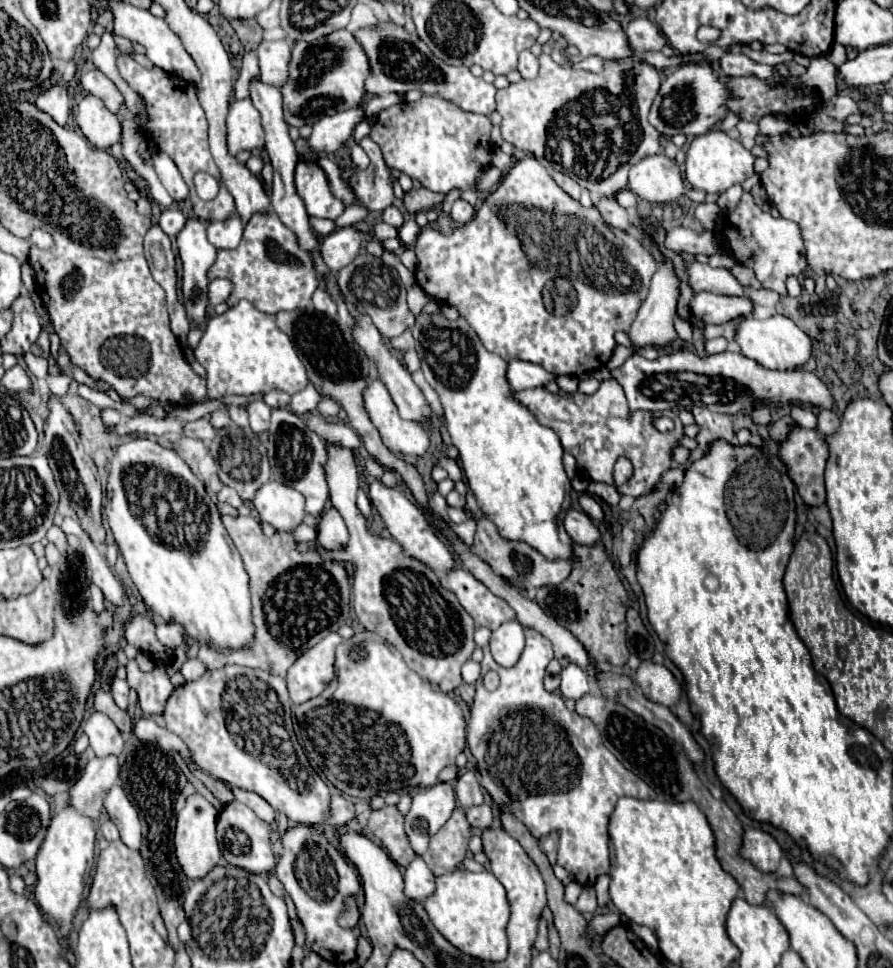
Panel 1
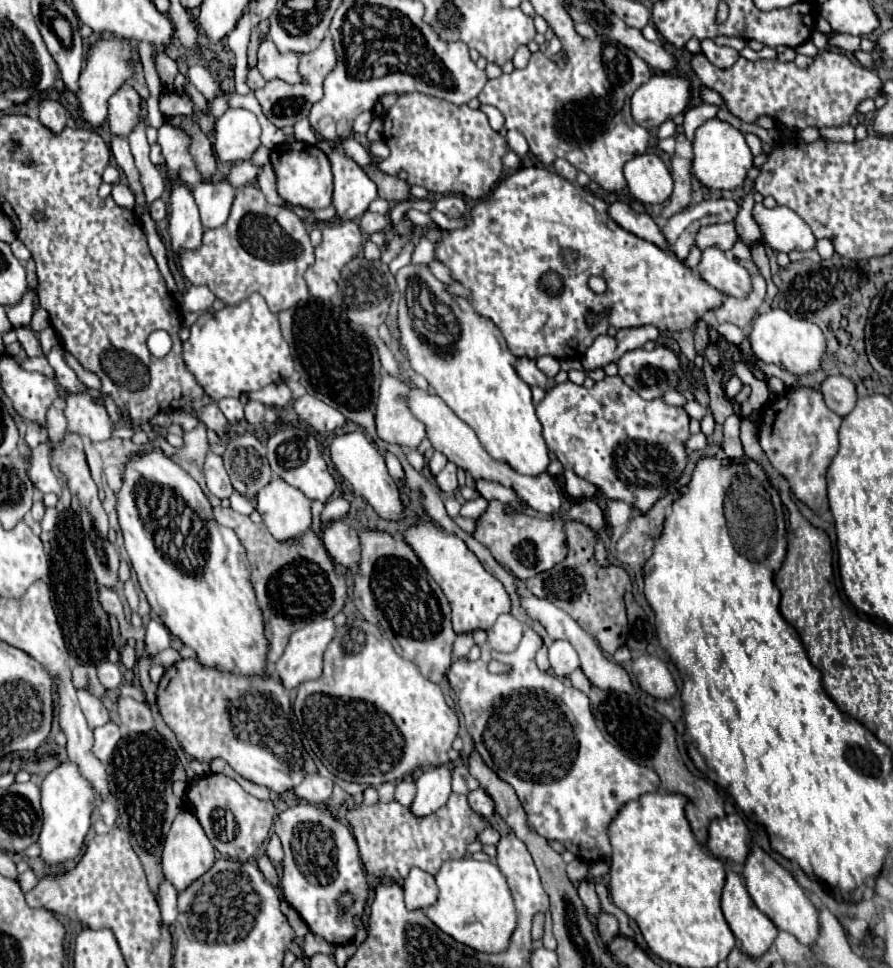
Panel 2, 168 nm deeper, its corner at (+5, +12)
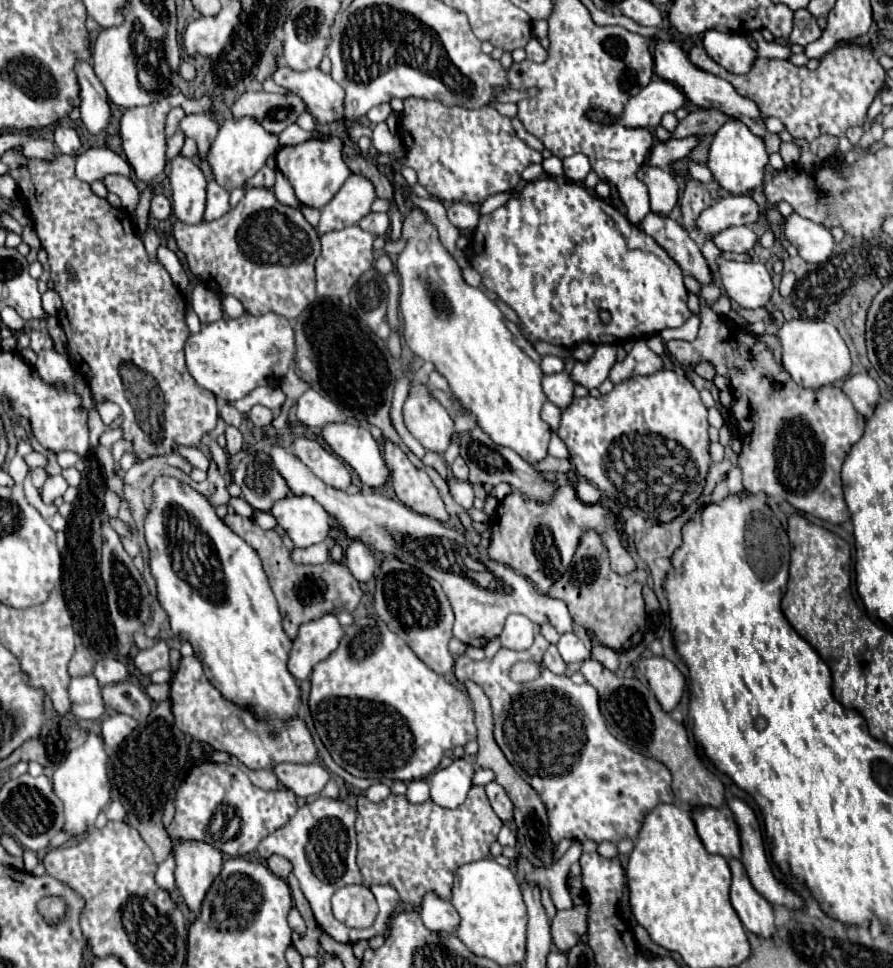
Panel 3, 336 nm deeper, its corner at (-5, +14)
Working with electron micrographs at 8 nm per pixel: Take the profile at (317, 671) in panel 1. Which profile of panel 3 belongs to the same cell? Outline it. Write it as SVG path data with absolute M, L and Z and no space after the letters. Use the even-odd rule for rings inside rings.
M325 614L299 628L289 656L289 672L301 682L309 678L313 666L325 660L339 644L343 628L333 614Z

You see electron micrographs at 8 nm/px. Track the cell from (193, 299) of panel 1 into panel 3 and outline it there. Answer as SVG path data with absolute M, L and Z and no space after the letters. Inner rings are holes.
M177 154L169 162L169 184L173 198L173 212L185 224L203 222L205 210L205 174L203 170L183 154Z

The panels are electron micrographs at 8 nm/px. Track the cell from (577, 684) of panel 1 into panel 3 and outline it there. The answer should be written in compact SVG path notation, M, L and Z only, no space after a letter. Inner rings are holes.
M573 632L563 634L563 636L561 636L561 640L559 640L559 644L557 644L557 648L559 648L561 658L563 658L567 664L591 658L589 648L587 648L587 646L581 642L581 638L579 638L579 636L575 636Z

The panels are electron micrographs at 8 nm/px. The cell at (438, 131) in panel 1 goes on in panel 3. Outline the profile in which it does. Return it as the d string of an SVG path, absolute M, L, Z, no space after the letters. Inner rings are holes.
M407 98L405 110L401 114L403 124L403 146L405 146L405 164L417 172L419 184L427 188L431 196L441 202L467 202L483 204L485 198L507 192L519 186L521 172L533 162L541 162L543 156L531 150L525 142L515 136L511 120L499 114L493 106L483 106L479 110L467 110L463 106L445 106L439 100L421 100Z

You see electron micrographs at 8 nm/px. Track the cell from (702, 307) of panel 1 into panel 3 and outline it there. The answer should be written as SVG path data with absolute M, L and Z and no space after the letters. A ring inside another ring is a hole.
M541 178L535 182L529 182L523 190L521 190L521 198L517 200L509 200L507 204L499 206L497 210L493 210L491 214L483 214L479 218L479 226L471 236L471 246L469 246L469 262L471 266L483 276L483 286L491 292L495 292L507 306L511 306L517 316L521 318L521 332L525 334L525 338L529 338L531 342L535 340L545 340L563 348L575 348L581 342L591 342L591 344L615 344L621 346L625 340L641 340L647 336L653 336L665 328L679 328L683 326L691 312L687 308L687 290L683 286L683 272L681 268L675 264L673 258L669 258L669 254L649 236L645 236L639 228L631 226L627 222L627 218L623 214L619 214L611 204L607 204L601 198L591 196L583 186L579 184L557 184L551 178ZM607 310L611 314L609 322L601 322L599 312Z

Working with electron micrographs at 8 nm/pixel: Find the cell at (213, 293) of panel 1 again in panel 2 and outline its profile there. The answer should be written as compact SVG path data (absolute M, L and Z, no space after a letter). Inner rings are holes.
M191 286L183 296L183 312L207 312L213 300L215 296L207 286Z

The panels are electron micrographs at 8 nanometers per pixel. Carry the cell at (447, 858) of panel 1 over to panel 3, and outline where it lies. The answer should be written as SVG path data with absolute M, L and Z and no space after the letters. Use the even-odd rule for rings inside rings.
M473 786L467 794L467 800L455 810L441 808L431 800L427 800L423 804L411 804L405 796L395 796L395 794L391 794L389 798L385 798L383 802L377 802L377 804L369 802L365 796L359 796L359 800L357 800L359 872L361 872L365 884L393 886L407 906L411 906L413 910L419 910L423 896L427 892L435 892L435 896L439 896L441 900L451 900L455 870L463 864L487 858L489 846L497 840L499 830L501 830L501 820L499 820L499 816L495 816L483 786Z

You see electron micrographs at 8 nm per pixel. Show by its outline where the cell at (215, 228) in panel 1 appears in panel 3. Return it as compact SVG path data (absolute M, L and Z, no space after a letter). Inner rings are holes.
M209 180L207 184L207 206L205 206L205 222L217 220L223 214L229 212L229 192L215 184L215 180Z

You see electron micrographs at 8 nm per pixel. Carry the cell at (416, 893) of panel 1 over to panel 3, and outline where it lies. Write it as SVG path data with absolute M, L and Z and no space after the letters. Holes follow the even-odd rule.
M427 894L425 896L419 914L423 918L423 924L431 932L453 934L457 930L457 926L459 926L459 914L455 912L453 904L437 898L435 894Z

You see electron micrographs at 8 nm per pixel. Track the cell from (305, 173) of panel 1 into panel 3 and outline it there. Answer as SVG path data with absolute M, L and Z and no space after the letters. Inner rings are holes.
M327 136L327 138L313 138L297 146L283 146L277 152L277 168L291 182L295 196L299 198L301 204L323 208L349 178L351 172L341 158L341 148L343 142L337 136Z

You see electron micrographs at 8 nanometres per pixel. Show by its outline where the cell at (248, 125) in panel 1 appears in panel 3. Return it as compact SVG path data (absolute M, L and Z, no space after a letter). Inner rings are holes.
M229 118L221 126L221 134L217 134L217 140L211 144L205 160L211 166L215 182L231 192L233 188L245 188L247 180L265 166L267 158L277 150L277 146L279 146L277 136L263 130L263 126L259 126L257 122ZM247 134L249 134L249 138L247 138Z

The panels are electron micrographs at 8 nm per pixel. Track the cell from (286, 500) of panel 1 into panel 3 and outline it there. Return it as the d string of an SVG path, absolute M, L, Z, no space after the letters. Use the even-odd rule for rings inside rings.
M289 492L287 498L275 502L271 514L297 548L319 544L329 536L331 518L311 496L295 496Z

